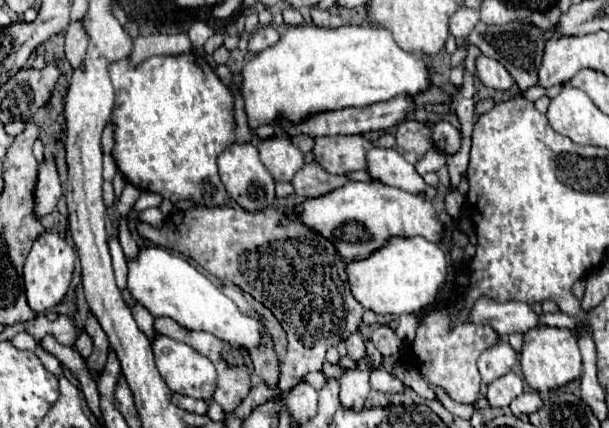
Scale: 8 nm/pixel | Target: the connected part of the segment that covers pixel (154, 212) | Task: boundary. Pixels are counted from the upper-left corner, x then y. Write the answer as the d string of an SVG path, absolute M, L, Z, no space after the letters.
M147 208L139 214L139 220L145 222L145 224L151 224L155 228L161 228L163 222L165 222L165 216L159 208Z

